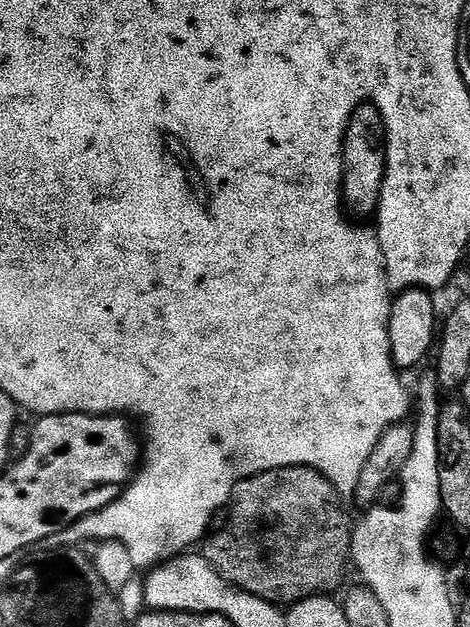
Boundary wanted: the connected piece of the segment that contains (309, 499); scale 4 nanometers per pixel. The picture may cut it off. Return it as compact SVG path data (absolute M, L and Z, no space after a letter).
M301 465L258 473L244 479L234 489L228 504L226 526L205 538L201 556L229 585L279 607L289 607L297 601L325 594L341 579L346 565L348 569L352 521L346 518L342 504L343 498L336 487L315 469Z

